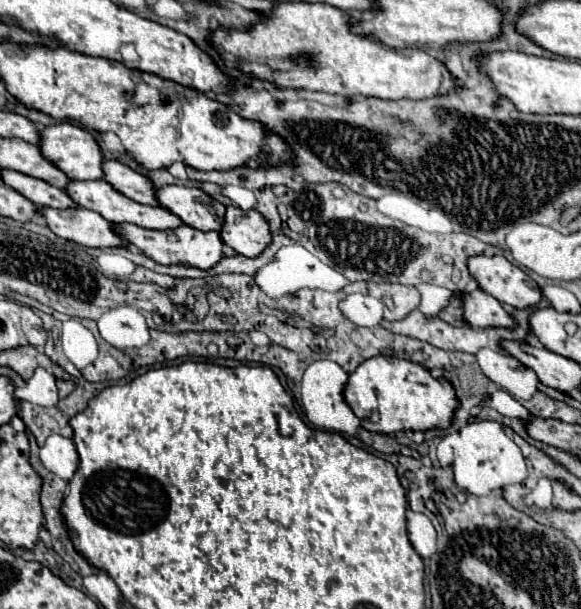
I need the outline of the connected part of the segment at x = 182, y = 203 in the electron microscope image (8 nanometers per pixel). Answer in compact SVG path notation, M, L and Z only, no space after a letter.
M165 185L157 189L157 197L161 207L179 215L183 223L193 229L217 231L217 227L221 227L225 207L197 187Z

